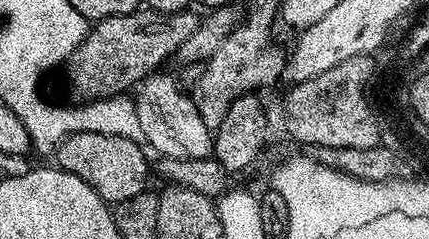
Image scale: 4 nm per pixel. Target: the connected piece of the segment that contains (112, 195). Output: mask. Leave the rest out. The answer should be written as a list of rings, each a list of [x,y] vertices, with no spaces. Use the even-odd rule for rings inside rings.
[[[83,132],[66,138],[55,151],[56,165],[68,174],[79,176],[106,204],[131,200],[131,196],[146,193],[151,174],[151,162],[145,159],[145,151],[139,143],[120,136],[103,135],[100,132]]]

